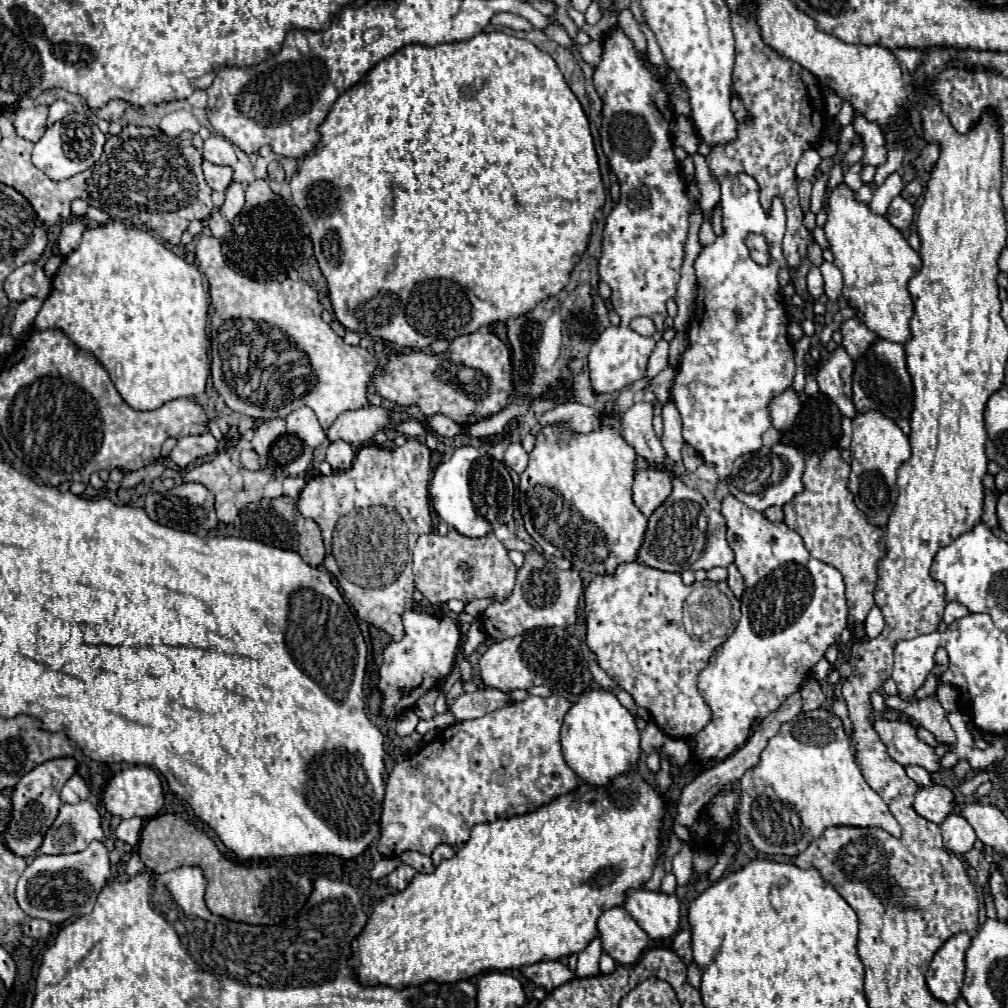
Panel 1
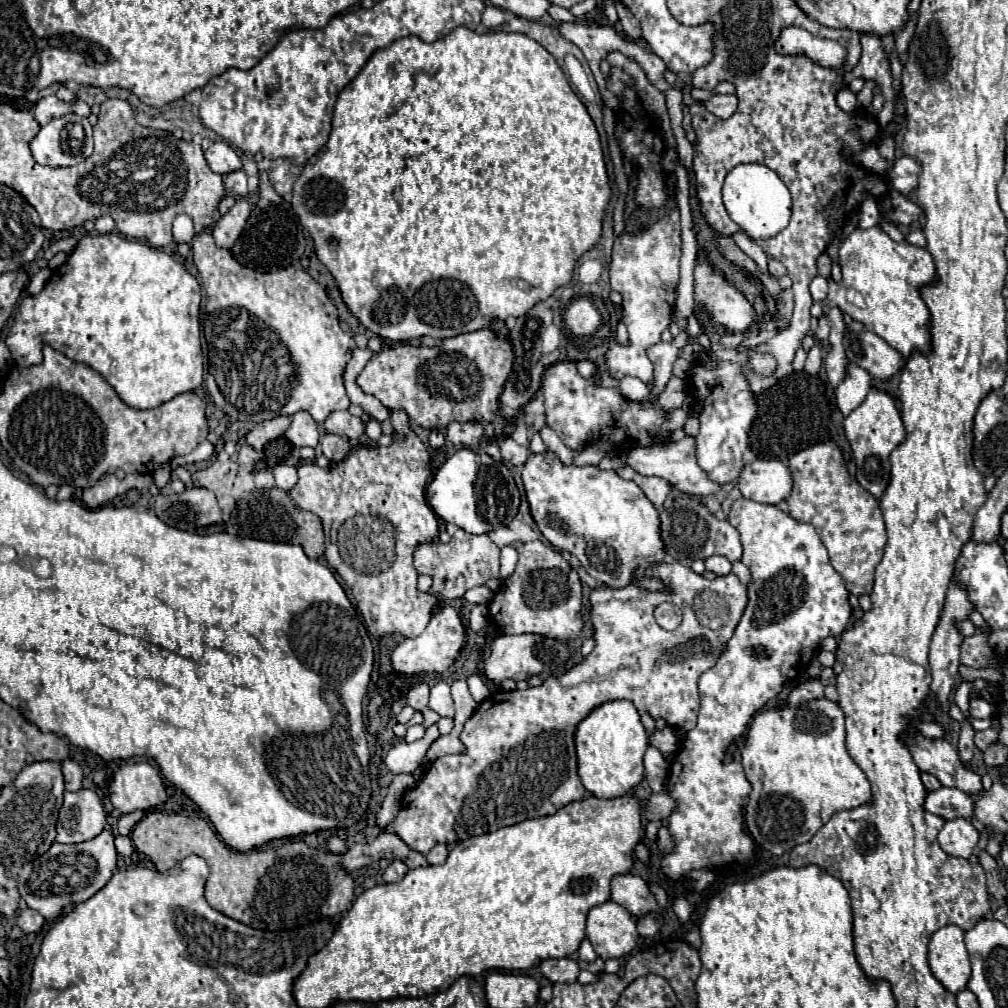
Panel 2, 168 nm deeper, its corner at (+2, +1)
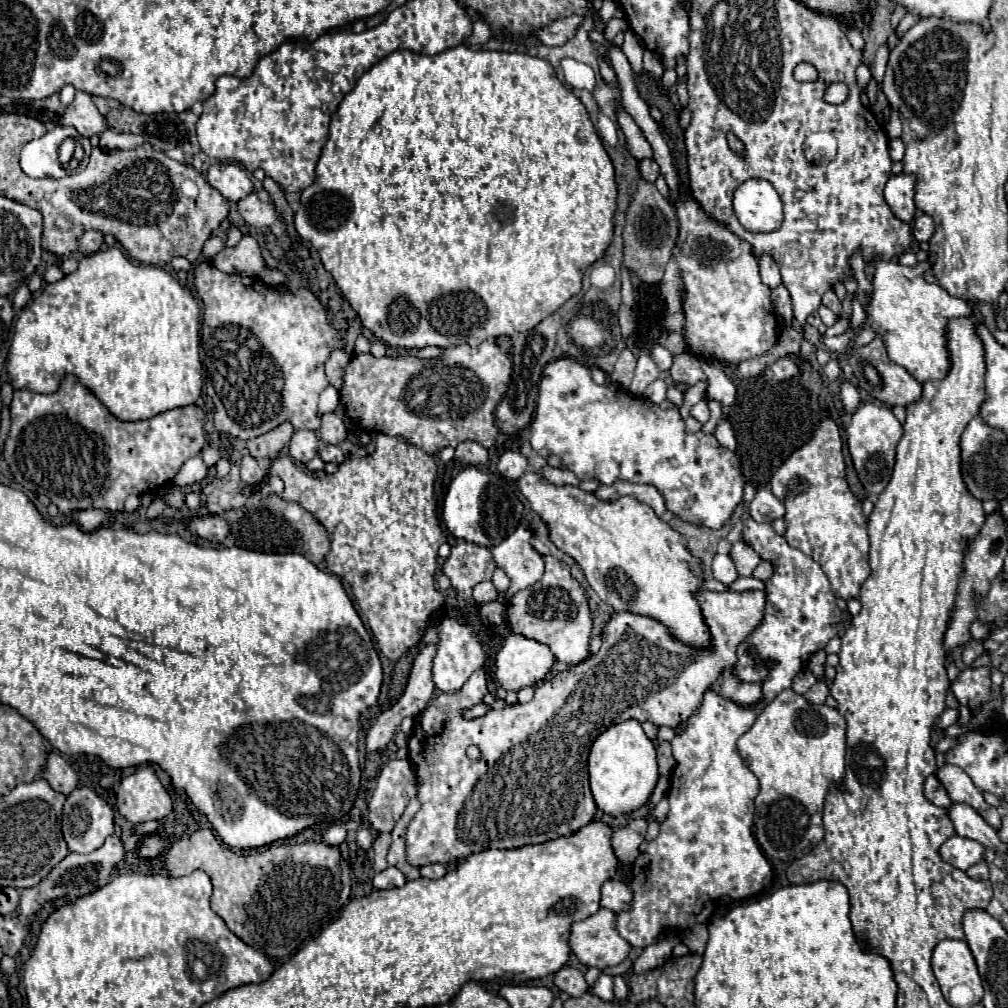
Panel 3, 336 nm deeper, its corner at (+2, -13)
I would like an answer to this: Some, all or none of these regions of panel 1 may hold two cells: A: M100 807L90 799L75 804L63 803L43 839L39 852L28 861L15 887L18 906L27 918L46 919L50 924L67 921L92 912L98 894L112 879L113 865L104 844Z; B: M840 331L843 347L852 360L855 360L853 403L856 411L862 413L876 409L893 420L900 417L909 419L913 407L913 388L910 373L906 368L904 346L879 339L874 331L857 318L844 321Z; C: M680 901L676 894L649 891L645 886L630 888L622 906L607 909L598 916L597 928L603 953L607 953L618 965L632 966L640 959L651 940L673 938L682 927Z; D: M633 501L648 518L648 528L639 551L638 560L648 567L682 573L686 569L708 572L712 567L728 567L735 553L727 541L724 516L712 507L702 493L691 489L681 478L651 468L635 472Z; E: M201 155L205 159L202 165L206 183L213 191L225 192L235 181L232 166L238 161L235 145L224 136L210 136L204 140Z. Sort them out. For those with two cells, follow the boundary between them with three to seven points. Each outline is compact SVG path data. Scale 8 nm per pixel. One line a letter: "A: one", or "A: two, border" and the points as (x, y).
A: two, border (103, 840), (92, 840), (84, 848), (76, 852), (59, 854), (39, 852)
B: two, border (878, 339), (862, 356), (855, 360)
C: two, border (623, 906), (646, 933), (650, 941)
D: two, border (672, 477), (672, 490), (649, 515), (649, 518)
E: two, border (205, 160), (214, 164), (231, 166)

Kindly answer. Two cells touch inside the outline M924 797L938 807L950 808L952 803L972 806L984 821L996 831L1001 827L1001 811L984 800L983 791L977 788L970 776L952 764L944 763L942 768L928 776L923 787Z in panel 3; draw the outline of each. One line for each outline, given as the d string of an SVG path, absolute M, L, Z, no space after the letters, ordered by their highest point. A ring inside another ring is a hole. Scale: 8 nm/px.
M944 763L942 768L937 768L935 773L941 784L953 800L953 803L962 803L972 806L984 821L993 826L996 831L1001 827L1001 811L999 808L990 806L984 800L983 791L977 788L970 776L952 764Z
M932 774L926 778L923 792L924 797L938 807L948 809L952 806L953 800L951 800L948 791L945 790L936 774Z

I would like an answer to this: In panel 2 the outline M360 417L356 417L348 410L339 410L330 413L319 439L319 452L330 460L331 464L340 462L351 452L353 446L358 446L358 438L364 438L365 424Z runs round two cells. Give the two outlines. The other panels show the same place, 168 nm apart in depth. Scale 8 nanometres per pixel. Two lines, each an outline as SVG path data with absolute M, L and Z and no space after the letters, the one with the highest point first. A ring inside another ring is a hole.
M339 410L330 413L324 425L321 426L325 433L337 433L339 436L349 438L352 446L358 446L358 438L364 438L365 424L360 417L356 417L348 410Z
M322 432L318 450L330 460L331 464L335 464L346 457L351 452L352 447L349 438L339 436L337 433Z

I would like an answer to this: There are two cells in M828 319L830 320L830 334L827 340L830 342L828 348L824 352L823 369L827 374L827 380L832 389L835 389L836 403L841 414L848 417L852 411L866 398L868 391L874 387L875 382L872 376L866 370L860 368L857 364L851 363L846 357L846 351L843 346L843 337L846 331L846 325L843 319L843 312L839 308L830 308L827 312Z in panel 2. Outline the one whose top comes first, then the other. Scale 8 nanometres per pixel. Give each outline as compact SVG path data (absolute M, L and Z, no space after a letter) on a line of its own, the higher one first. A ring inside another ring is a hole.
M830 308L827 312L830 320L830 334L827 340L830 342L824 352L823 369L827 374L827 380L832 389L838 386L846 378L848 365L851 363L846 357L846 351L843 346L843 337L846 331L846 325L843 319L843 312L839 308Z
M857 364L848 365L848 373L843 382L835 388L836 403L841 414L848 417L852 411L866 398L868 391L874 387L875 382L872 376L866 370L860 368Z

